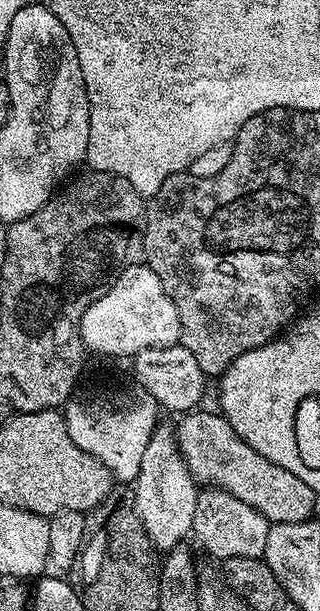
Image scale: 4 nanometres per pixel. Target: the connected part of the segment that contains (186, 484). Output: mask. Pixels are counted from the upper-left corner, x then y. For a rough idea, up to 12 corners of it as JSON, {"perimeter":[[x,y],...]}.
{"perimeter":[[171,424],[146,443],[136,514],[155,548],[192,533],[198,486]]}

